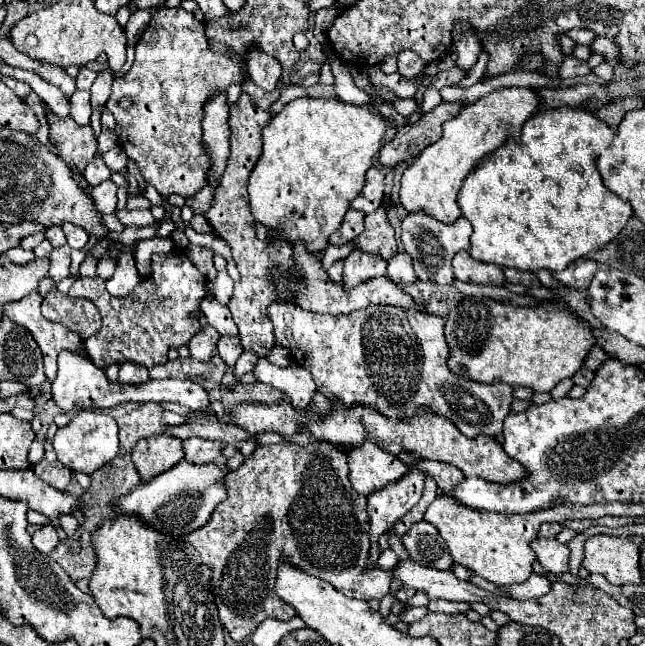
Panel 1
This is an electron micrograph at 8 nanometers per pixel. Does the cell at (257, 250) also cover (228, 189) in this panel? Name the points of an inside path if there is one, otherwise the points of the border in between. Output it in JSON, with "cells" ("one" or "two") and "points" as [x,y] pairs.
{"cells":"one","points":[[255,251],[251,248],[240,244]]}

